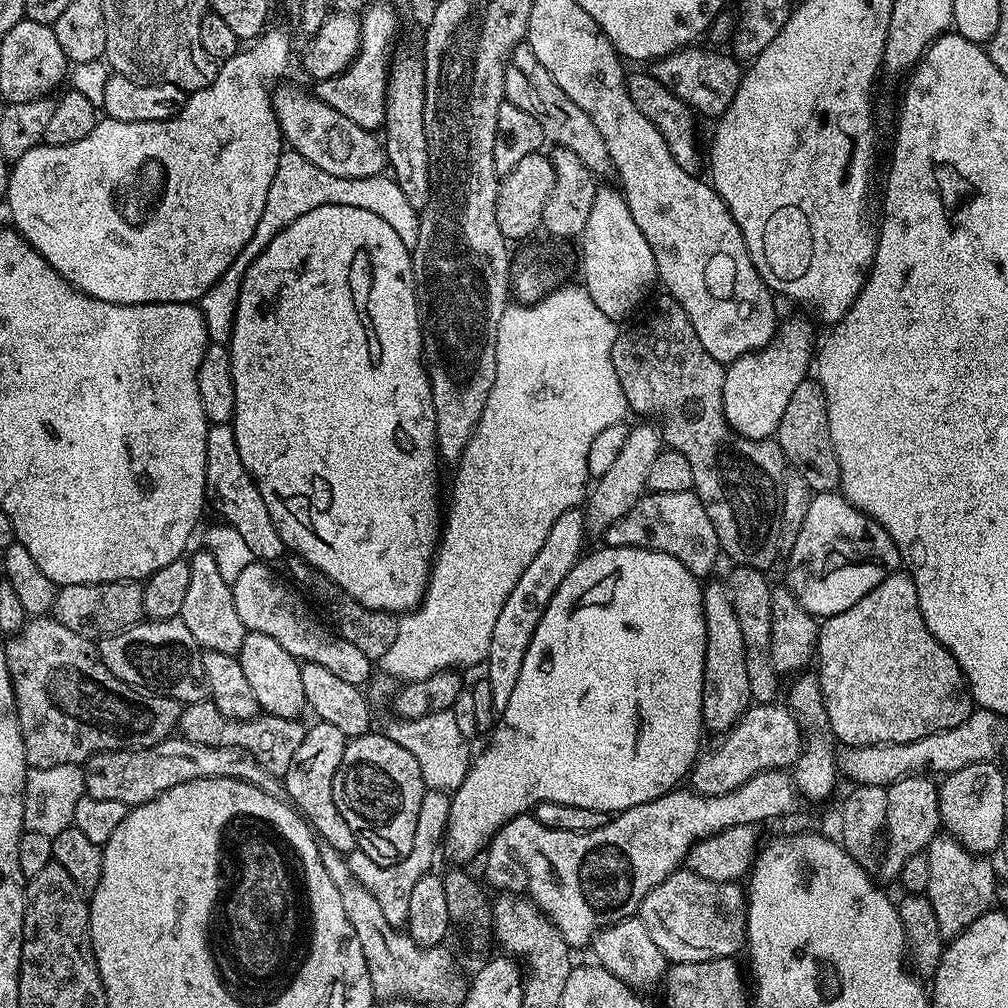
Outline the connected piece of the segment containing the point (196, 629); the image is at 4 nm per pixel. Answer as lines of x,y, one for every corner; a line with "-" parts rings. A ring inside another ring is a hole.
199,550
190,556
188,565
190,566
190,587
186,589
186,598
182,601
182,610
179,619
183,620
186,630
194,634
196,643
204,650
222,650
222,654
237,655
242,650
242,638
246,629
242,626
242,618
238,618
238,610
234,606
234,594
232,585
222,579
222,574
218,571
218,565
214,562
214,554
206,550

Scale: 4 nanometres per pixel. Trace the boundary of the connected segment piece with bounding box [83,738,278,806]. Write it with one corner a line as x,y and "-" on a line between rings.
169,738
149,748
121,748
115,752
97,752
83,765
83,770
84,790
87,795
107,798
109,802
122,802
129,806
150,802
166,790
198,778
234,778
271,793
275,793
278,788
277,777
269,774
250,754
246,754
246,750
238,750
238,746
202,746
183,738

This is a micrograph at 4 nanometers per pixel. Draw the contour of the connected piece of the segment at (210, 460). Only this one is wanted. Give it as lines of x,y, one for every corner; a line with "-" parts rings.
231,423
213,424
206,434
206,486
204,487
206,504
217,512
219,519
228,524
246,542
253,558
260,562
283,561
286,549
282,542
282,534
274,526
274,518
270,518
270,510
266,510
266,502
262,502
262,494
252,481
252,476
242,466
242,458
238,455
238,442
234,438

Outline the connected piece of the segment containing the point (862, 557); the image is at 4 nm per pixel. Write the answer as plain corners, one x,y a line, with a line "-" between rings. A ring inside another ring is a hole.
839,491
813,495
810,510
802,518
802,530
790,546
786,586
809,614
827,618
850,610
858,598
866,598
870,590
901,567
896,541
886,534
874,518
856,508

